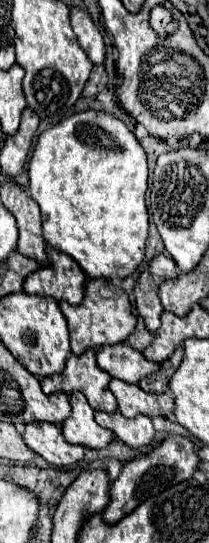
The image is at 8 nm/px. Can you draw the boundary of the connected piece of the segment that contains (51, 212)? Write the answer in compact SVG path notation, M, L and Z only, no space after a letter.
M81 111L45 129L29 159L29 195L41 209L43 239L69 255L87 277L127 277L135 273L145 255L149 217L145 207L147 155L123 121L109 113Z

